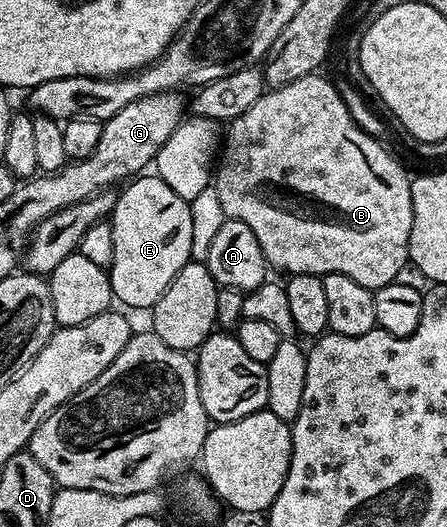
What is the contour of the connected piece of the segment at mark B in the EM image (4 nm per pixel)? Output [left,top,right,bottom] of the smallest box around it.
[214,73,412,288]

